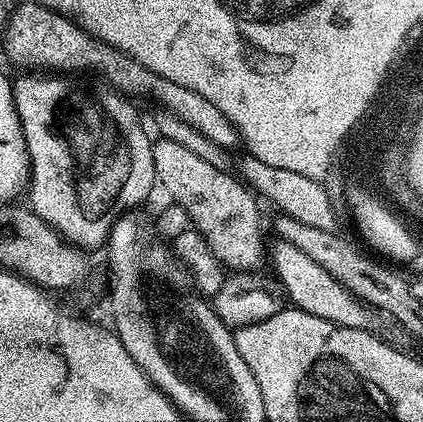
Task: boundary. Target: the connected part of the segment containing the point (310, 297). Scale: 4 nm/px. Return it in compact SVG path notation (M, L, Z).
M278 240L275 243L272 260L274 270L282 282L283 288L290 295L289 303L295 308L304 310L308 314L316 314L316 318L324 318L336 326L348 326L349 328L369 329L371 309L362 301L357 300L324 266L319 266L312 258L308 258L298 247L292 246L292 242Z

